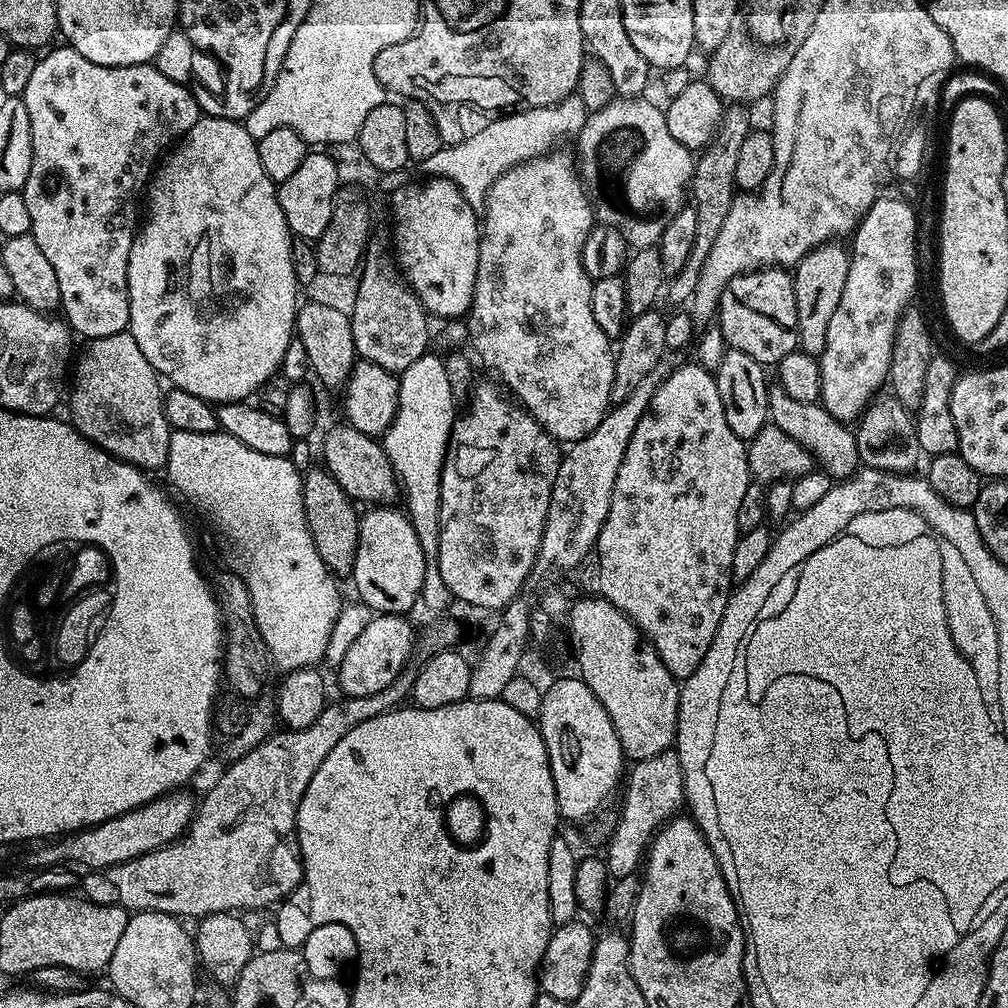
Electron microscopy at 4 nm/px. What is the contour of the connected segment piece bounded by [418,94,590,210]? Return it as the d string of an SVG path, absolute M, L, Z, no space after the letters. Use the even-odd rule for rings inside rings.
M573 94L549 107L532 107L524 112L500 116L460 143L441 145L433 157L419 161L423 177L444 177L454 182L472 208L481 209L494 181L514 165L553 151L560 140L577 137L588 124L590 111L579 95Z

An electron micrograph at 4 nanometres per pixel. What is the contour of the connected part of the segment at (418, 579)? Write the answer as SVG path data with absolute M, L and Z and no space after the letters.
M372 506L361 515L356 561L350 575L361 601L376 614L408 614L423 590L426 559L408 516L396 506Z

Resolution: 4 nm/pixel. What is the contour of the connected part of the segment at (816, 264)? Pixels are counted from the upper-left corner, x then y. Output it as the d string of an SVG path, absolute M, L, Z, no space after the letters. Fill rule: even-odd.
M840 242L819 244L810 254L806 254L794 266L791 273L794 286L794 302L798 306L799 351L819 357L826 346L826 329L830 326L830 317L838 302L842 302L842 289L846 286L846 274L850 270L849 249Z

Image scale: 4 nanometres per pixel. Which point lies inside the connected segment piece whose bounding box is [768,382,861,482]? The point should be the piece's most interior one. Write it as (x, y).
(832, 443)

